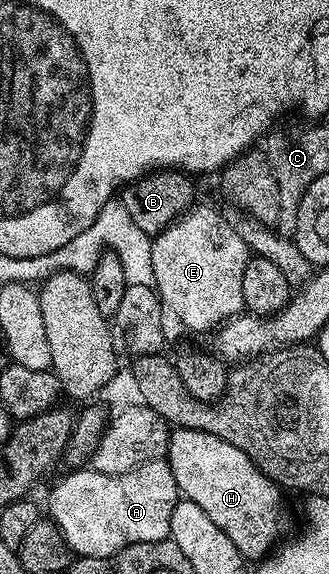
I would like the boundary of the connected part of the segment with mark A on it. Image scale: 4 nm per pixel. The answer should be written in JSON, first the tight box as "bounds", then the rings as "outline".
{"bounds":[49,460,179,557],"outline":[[[168,460],[148,461],[123,475],[103,475],[92,467],[77,467],[53,489],[49,513],[70,553],[77,557],[110,557],[125,545],[151,543],[169,537],[171,511],[179,494]]]}

